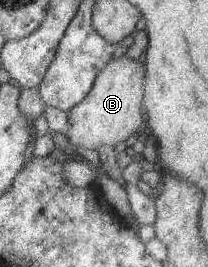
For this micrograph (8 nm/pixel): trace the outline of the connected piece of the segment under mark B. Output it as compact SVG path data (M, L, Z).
M122 54L120 57L110 58L108 63L105 63L104 67L96 74L92 87L87 95L84 96L84 99L66 112L68 127L63 134L67 141L82 149L95 150L101 145L116 146L120 144L121 141L124 141L126 137L137 132L140 125L142 125L142 121L145 120L143 107L141 106L143 88L142 75L144 75L144 67L142 67L140 61L129 58L125 54Z

